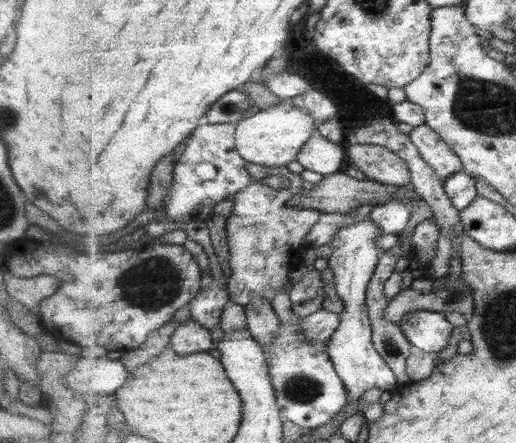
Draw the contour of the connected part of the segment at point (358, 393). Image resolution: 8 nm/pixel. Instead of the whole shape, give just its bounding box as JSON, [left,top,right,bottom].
[328,214,397,406]

